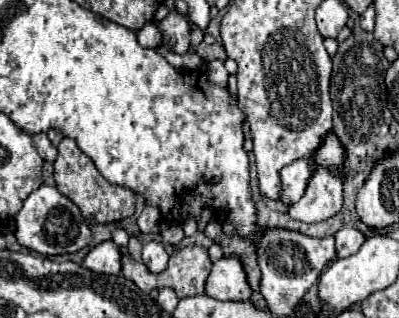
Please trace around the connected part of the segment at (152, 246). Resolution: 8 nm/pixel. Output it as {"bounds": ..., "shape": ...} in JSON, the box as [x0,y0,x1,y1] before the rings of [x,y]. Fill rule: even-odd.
{"bounds":[142,240,168,272],"shape":[[[150,240],[142,246],[142,262],[150,268],[150,272],[162,272],[168,264],[168,252],[164,248],[162,242],[156,242],[156,240]]]}

